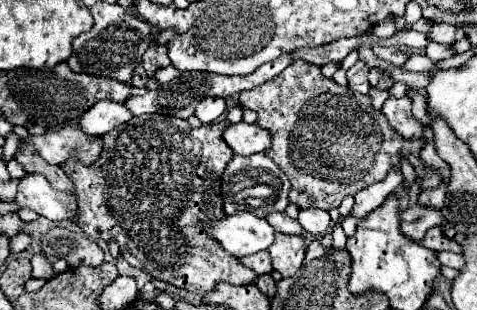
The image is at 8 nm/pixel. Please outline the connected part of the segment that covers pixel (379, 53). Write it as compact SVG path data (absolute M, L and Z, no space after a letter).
M375 46L373 48L373 52L375 52L375 56L377 58L381 58L381 60L385 60L385 62L389 62L389 64L395 64L395 66L403 66L405 64L405 60L409 58L407 54L403 54L399 48L395 48L395 46Z

